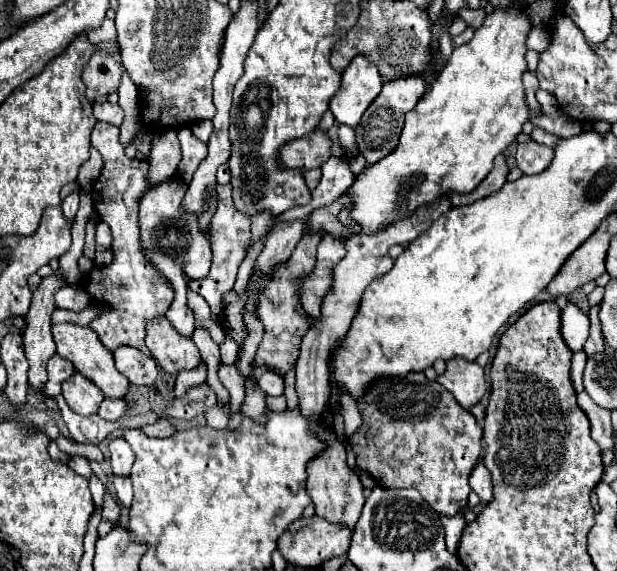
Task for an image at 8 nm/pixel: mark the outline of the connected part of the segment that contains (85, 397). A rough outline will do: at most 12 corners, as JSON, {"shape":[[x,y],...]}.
{"shape":[[78,372],[62,382],[68,408],[96,414],[102,392]]}

